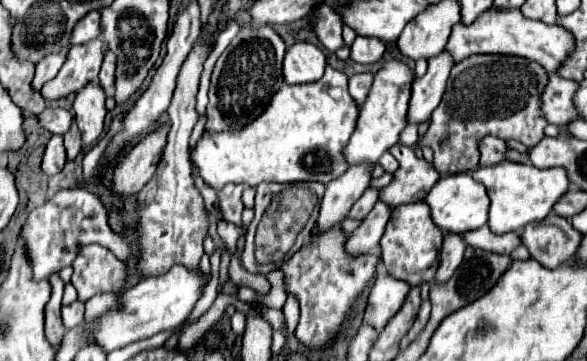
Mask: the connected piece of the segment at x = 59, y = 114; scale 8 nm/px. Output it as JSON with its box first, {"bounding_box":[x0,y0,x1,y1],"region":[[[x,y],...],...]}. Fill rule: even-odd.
{"bounding_box":[38,108,72,134],"region":[[[46,108],[38,116],[40,128],[46,128],[52,134],[66,134],[70,128],[70,120],[72,120],[72,114],[66,108]]]}

